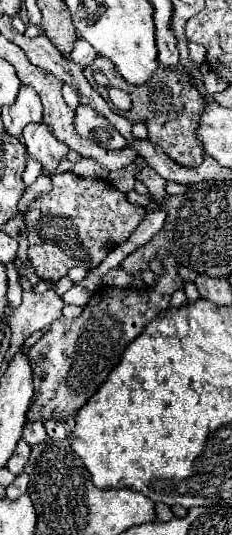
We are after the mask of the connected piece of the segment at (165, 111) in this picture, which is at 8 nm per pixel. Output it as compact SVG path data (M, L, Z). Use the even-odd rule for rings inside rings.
M97 57L97 59L95 59L95 63L93 63L91 67L87 67L87 69L83 71L83 75L87 75L87 79L91 79L91 81L93 81L93 85L95 85L95 89L99 89L99 91L101 91L101 95L103 95L105 99L109 97L109 89L111 89L111 87L117 87L117 89L121 89L121 91L125 91L125 93L129 93L129 97L131 97L131 103L133 103L133 105L131 105L131 109L129 109L129 111L121 111L121 115L123 115L123 117L127 117L127 119L129 119L129 121L133 121L133 123L137 123L137 121L147 121L147 125L149 125L149 137L147 137L147 139L149 139L151 143L157 143L157 145L159 145L159 147L161 147L161 149L163 149L163 151L165 151L165 153L167 153L167 155L169 155L169 157L171 157L171 159L173 159L175 163L179 163L179 165L183 165L183 167L191 167L191 169L193 169L193 167L199 167L199 165L203 163L203 149L199 147L199 143L195 143L195 123L199 121L199 107L203 107L203 95L201 95L201 93L197 91L197 87L195 87L195 83L183 83L183 79L179 79L179 75L167 75L167 71L163 71L163 67L159 67L159 71L155 71L155 75L151 77L151 83L147 83L147 85L143 85L143 87L131 87L131 85L129 85L129 83L127 83L127 81L125 81L125 79L123 79L123 77L121 77L121 75L119 75L117 71L115 71L115 65L113 65L113 63L109 61L109 59L103 59L103 57ZM95 71L101 71L101 73L103 73L103 75L105 75L105 77L109 79L109 85L107 85L107 87L105 87L105 85L95 85L95 79L93 79L93 73L95 73Z

